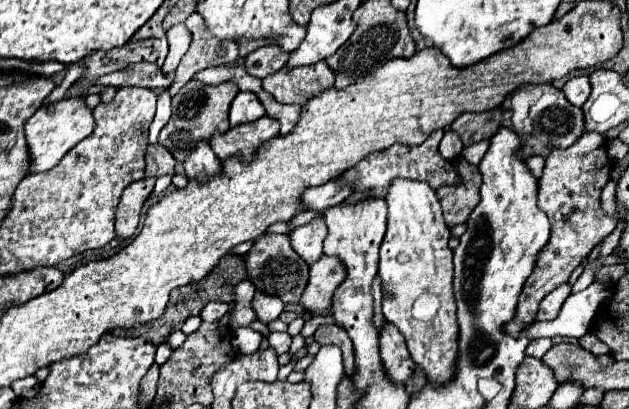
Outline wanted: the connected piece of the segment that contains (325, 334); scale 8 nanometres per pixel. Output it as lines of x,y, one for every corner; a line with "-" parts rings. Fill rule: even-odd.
323,324
317,328
313,338
319,344
337,344
343,352
347,374
353,374
353,344
351,344
351,338
345,334
345,330
341,330
335,324

